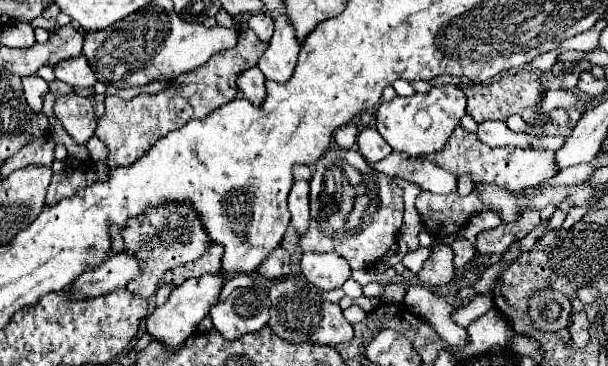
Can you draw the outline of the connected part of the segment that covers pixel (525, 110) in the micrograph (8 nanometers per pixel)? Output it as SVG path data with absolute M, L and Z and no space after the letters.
M522 70L516 74L504 74L500 80L490 84L462 84L460 86L468 98L466 112L480 124L484 120L506 120L512 114L524 118L524 122L534 124L536 110L542 96L542 80L534 72Z

